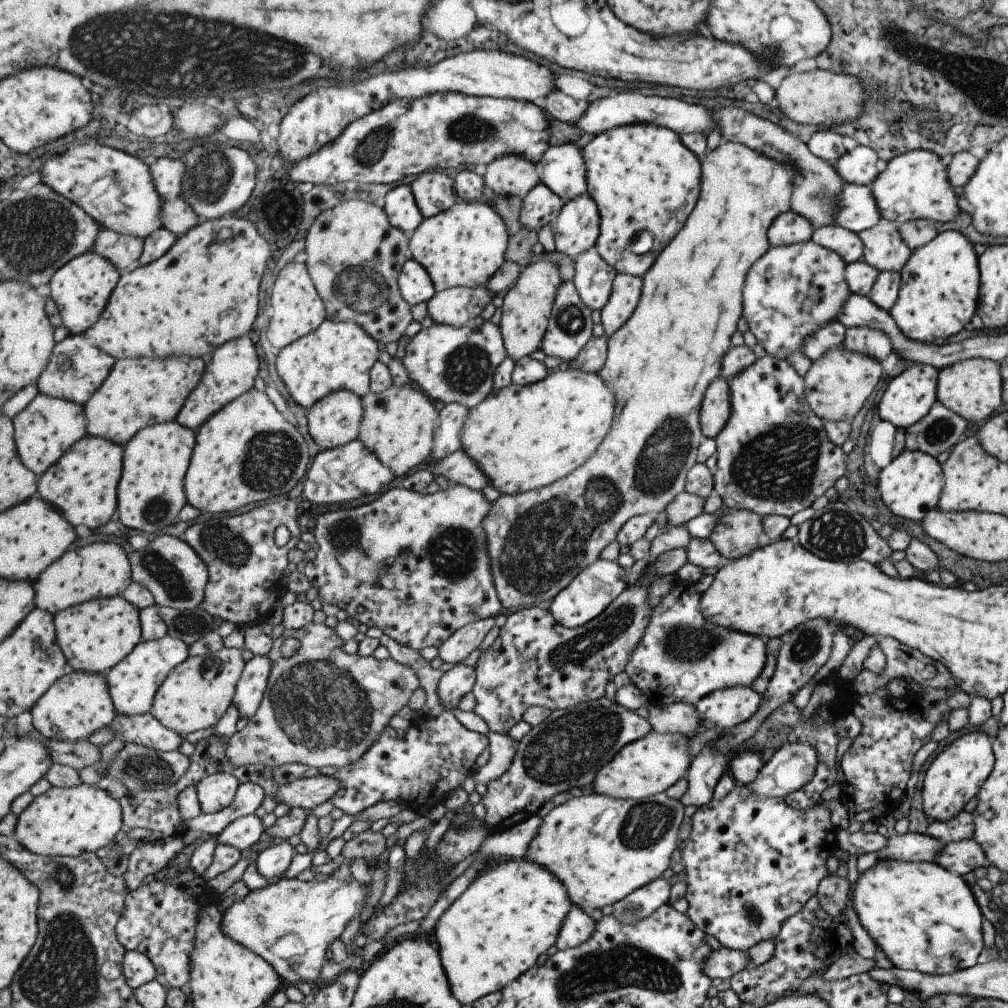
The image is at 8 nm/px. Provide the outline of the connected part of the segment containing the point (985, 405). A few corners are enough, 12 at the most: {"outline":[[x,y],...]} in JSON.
{"outline":[[1000,363],[938,370],[936,400],[967,422],[1002,408]]}

